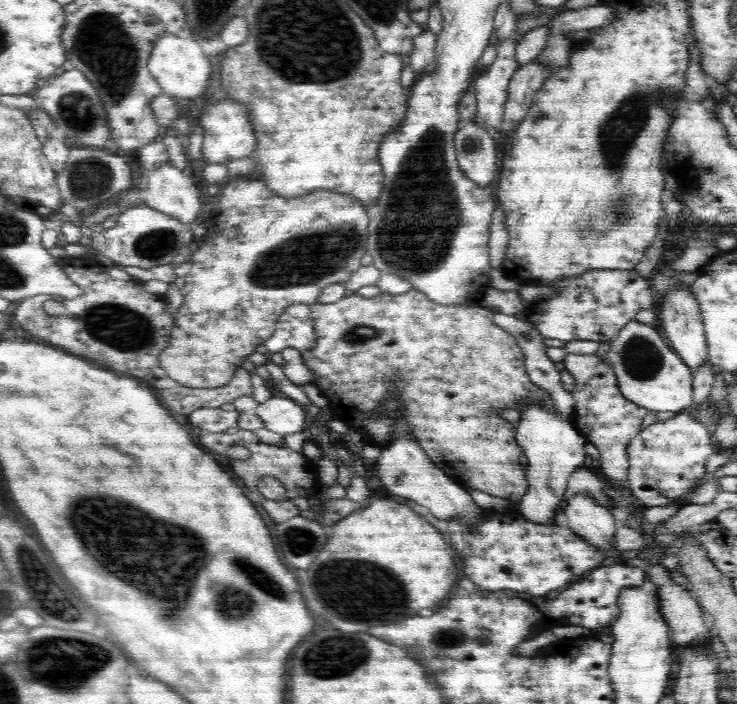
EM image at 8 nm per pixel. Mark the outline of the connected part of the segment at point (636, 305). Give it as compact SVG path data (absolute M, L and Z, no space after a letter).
M634 268L588 270L584 274L564 275L564 280L550 286L559 288L561 294L530 306L525 310L525 316L545 338L556 338L567 343L571 340L610 341L628 322L636 320L640 310L656 305L650 284Z

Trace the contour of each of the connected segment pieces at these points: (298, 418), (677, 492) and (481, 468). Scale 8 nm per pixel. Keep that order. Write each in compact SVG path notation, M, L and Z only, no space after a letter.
M275 394L260 403L254 410L255 415L263 422L263 427L280 436L302 433L305 428L306 409L286 395L275 397Z
M689 409L676 413L672 418L665 421L656 421L646 429L641 430L628 443L626 451L629 462L627 482L631 494L642 507L647 509L654 508L654 506L670 506L670 504L676 504L678 500L684 500L680 504L680 509L684 505L689 505L692 503L694 490L704 482L704 476L707 473L706 460L712 456L715 446L712 429L702 422L696 421Z
M410 289L408 292L400 294L390 294L381 292L372 298L364 298L358 294L348 294L333 303L316 302L311 305L311 317L316 333L316 342L312 350L302 350L302 359L306 363L306 368L312 371L314 383L327 398L329 409L336 419L342 420L349 427L360 431L364 436L365 444L374 445L382 448L389 443L389 436L393 431L393 418L377 418L375 410L392 394L396 395L400 410L396 410L398 415L406 417L406 423L410 425L410 431L414 433L414 439L420 443L420 447L436 463L440 470L443 470L452 480L459 483L465 489L480 490L492 496L505 498L517 504L519 500L528 492L528 479L526 467L520 464L520 450L515 439L515 424L509 423L500 417L495 416L497 410L504 408L514 408L519 410L519 406L532 401L544 407L552 409L555 402L552 397L539 386L534 385L527 375L525 367L525 356L522 349L518 346L516 339L502 327L493 321L492 310L478 307L476 305L444 305L430 300L418 289Z

